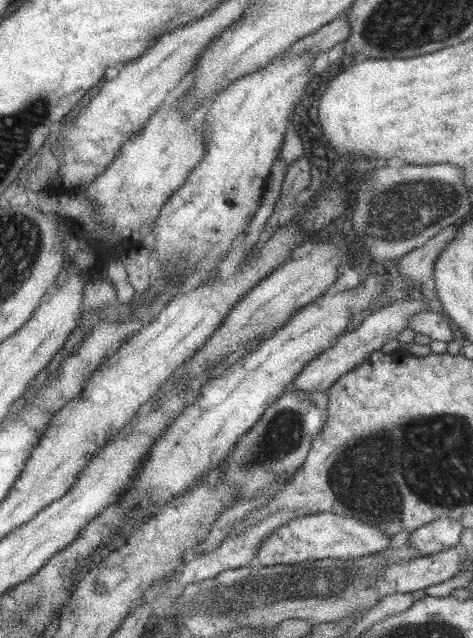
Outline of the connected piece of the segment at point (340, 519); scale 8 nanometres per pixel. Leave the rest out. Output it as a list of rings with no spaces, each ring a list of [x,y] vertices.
[[[330,512],[300,516],[294,520],[272,529],[257,546],[255,558],[261,567],[294,564],[306,561],[340,558],[352,560],[360,556],[368,556],[382,552],[389,546],[391,537],[376,527],[360,523],[350,517],[339,516]]]

